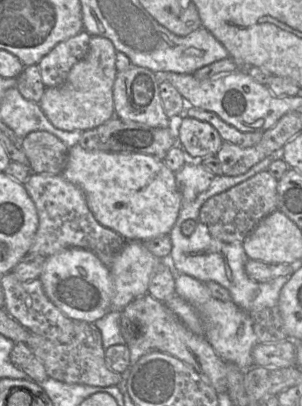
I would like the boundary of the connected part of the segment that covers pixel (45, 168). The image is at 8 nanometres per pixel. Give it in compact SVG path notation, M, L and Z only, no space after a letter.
M48 131L28 133L22 140L22 148L32 173L61 175L66 166L69 148Z

